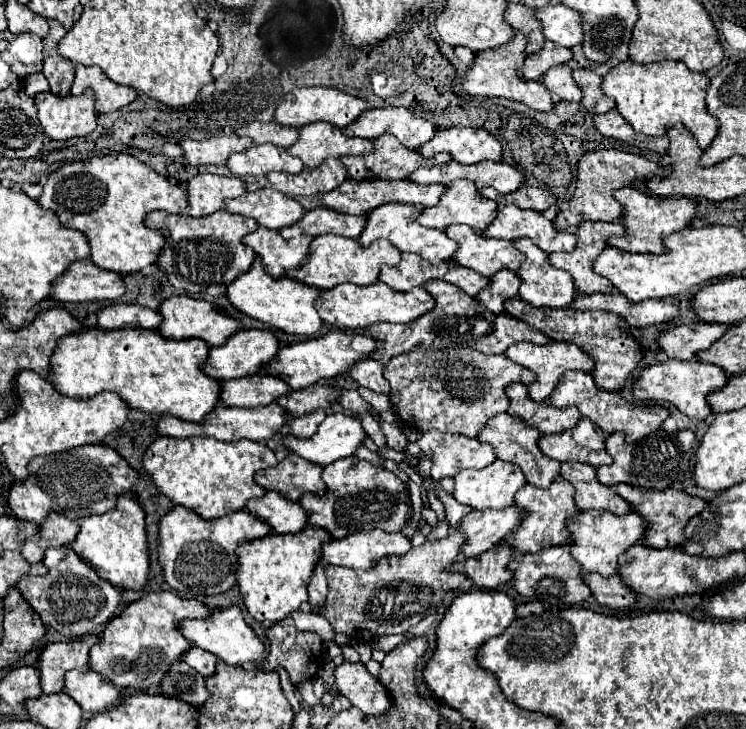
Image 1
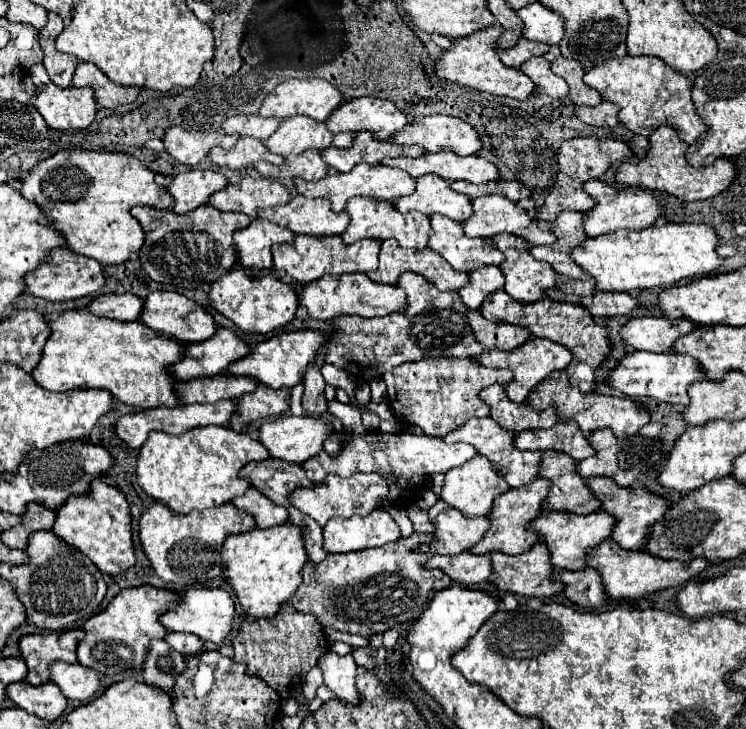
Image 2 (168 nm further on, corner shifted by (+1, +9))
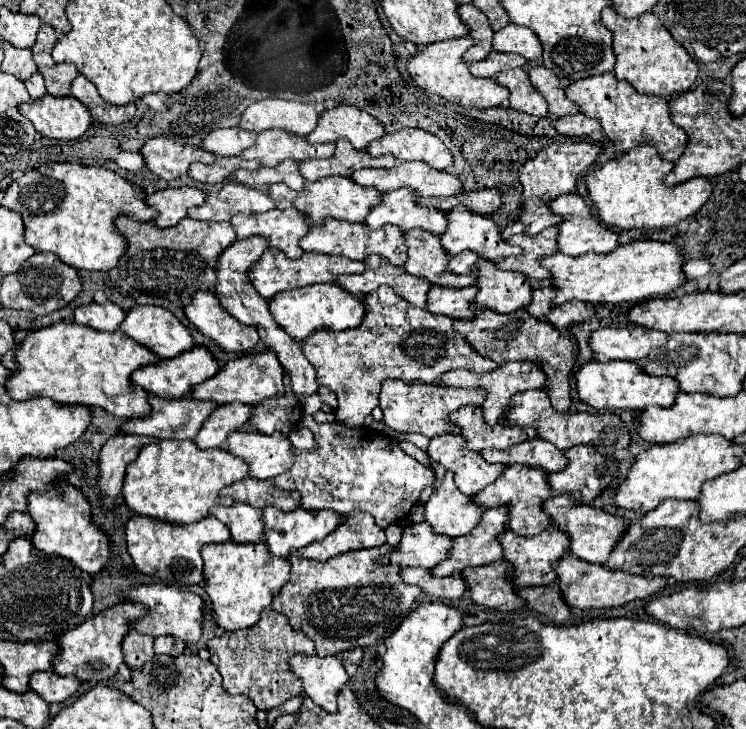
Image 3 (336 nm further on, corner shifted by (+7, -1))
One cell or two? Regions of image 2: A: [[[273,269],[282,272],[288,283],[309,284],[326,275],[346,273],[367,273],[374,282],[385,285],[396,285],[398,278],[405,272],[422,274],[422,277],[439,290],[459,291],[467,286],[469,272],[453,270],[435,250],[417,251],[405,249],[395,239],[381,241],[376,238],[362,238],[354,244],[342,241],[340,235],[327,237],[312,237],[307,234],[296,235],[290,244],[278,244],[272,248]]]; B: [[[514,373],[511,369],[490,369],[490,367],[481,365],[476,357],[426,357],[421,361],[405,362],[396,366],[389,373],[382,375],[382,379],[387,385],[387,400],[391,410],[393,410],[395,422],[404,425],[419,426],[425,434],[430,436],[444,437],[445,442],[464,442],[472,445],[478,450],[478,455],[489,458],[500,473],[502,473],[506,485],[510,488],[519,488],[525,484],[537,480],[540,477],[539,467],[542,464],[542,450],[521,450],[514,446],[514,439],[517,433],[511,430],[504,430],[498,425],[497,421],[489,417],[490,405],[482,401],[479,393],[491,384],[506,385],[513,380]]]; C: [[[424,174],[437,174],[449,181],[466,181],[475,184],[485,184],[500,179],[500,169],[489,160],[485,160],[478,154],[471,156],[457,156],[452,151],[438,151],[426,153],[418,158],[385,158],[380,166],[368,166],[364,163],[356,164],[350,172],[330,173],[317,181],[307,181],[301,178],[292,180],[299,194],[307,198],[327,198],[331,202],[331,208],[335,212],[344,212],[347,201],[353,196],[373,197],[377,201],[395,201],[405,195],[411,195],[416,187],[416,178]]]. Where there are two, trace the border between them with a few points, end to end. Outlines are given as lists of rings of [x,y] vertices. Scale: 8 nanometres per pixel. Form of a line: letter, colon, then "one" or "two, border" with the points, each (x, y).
A: two, border (382, 241), (377, 257), (377, 266), (367, 273)
B: two, border (487, 416), (471, 417), (444, 437)
C: two, border (381, 164), (397, 166), (415, 178)

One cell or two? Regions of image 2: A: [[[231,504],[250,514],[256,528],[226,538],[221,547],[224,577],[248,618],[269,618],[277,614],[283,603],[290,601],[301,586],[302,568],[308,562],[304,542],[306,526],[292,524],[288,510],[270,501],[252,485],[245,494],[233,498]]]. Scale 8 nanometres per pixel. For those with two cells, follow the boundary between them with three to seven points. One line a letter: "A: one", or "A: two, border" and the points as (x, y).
A: two, border (289, 521), (287, 520), (276, 526), (256, 527)

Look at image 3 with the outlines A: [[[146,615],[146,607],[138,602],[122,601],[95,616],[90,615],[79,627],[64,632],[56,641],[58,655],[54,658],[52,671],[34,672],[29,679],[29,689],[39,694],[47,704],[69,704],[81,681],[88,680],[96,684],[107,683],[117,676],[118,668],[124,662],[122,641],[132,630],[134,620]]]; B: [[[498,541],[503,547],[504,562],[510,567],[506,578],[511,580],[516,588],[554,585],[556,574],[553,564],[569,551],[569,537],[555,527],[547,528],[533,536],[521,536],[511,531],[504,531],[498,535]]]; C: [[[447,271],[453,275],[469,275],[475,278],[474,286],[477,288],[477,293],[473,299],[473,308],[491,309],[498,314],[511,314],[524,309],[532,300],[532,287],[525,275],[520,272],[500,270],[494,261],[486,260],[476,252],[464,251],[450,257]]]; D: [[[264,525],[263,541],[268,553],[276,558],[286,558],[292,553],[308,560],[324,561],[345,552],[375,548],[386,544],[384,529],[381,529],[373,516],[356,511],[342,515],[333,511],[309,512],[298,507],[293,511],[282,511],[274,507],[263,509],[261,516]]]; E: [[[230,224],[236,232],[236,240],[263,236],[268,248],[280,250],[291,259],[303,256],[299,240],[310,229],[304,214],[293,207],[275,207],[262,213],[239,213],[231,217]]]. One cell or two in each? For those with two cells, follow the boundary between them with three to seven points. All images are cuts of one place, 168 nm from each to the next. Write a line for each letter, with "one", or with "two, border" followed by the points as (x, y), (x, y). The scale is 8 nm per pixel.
A: two, border (52, 671), (59, 675), (74, 675), (80, 681)
B: one
C: one
D: two, border (342, 515), (334, 529), (322, 540), (313, 541), (297, 552)
E: one

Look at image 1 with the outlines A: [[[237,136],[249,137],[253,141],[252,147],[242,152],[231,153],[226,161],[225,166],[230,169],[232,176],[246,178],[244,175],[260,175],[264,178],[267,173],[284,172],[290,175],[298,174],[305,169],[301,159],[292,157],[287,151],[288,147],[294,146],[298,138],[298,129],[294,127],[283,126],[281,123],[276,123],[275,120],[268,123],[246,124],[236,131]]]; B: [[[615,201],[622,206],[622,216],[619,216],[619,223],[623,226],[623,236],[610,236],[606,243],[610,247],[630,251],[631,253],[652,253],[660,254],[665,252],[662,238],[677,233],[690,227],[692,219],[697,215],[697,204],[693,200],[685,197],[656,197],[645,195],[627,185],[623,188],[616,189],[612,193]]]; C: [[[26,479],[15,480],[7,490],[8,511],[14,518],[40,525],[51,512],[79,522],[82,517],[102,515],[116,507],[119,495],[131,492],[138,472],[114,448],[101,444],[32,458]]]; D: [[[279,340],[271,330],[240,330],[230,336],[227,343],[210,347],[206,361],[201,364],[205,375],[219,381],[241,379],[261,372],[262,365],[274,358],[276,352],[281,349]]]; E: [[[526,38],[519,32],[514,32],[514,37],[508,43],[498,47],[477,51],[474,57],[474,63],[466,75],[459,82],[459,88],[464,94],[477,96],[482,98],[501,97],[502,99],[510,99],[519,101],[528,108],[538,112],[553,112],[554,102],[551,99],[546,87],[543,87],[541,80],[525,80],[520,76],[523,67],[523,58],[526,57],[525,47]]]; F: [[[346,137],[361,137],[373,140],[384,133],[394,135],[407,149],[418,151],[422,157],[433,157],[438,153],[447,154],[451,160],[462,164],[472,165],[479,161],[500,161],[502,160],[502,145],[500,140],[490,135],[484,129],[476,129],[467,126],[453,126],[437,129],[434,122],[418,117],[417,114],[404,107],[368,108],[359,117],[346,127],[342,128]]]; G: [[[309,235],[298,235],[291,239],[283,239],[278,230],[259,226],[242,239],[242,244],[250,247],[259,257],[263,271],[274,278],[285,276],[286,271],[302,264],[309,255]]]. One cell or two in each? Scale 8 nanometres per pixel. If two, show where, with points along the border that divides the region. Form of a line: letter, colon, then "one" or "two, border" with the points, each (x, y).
A: two, border (253, 144), (271, 142), (286, 149)
B: one
C: one
D: one
E: one
F: two, border (437, 129), (426, 142), (414, 149)
G: one

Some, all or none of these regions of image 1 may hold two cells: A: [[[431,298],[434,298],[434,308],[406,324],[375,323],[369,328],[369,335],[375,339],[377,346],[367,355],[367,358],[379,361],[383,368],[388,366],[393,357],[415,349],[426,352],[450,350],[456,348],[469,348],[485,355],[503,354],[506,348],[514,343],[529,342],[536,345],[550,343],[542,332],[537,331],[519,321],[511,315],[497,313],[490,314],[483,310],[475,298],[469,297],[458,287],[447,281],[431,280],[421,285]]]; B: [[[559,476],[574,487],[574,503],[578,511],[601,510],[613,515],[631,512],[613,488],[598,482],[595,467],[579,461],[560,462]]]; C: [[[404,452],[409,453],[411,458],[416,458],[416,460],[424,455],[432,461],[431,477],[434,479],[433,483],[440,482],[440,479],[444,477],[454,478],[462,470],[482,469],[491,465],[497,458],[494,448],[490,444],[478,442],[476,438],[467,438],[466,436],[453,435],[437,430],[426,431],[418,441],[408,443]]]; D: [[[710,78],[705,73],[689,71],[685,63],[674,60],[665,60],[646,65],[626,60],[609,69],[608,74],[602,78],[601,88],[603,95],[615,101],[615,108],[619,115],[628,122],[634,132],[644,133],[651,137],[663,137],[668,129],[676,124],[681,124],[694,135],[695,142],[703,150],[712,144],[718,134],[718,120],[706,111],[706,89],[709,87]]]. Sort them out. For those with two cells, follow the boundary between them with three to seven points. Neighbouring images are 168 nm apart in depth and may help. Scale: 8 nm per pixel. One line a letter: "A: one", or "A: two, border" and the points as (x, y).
A: one
B: one
C: one
D: one

